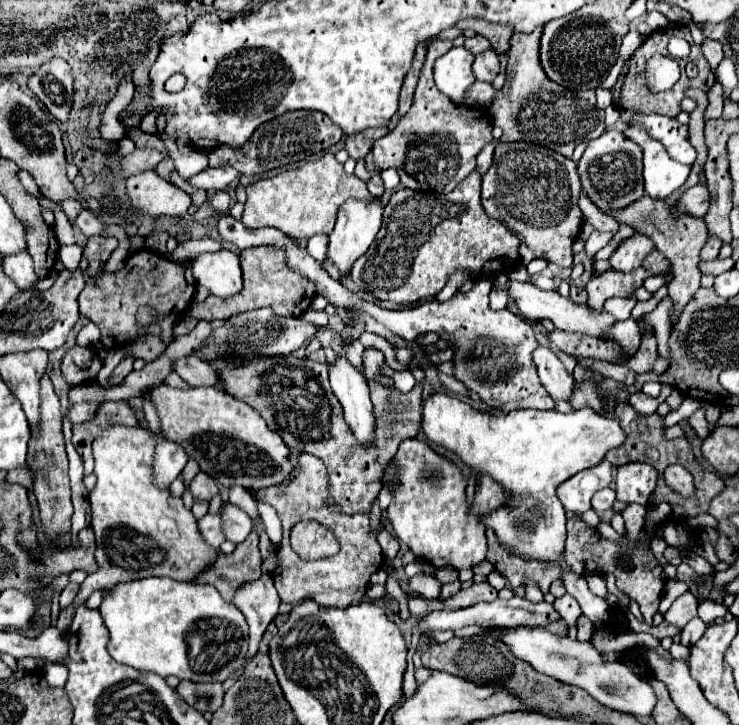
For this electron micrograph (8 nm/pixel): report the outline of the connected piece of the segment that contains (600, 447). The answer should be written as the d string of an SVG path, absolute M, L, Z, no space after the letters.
M434 392L422 406L422 428L428 440L456 452L472 470L478 472L478 476L490 474L512 496L508 498L508 504L484 518L484 524L494 528L498 540L512 552L520 556L524 554L528 560L558 562L562 566L566 592L578 600L582 614L596 628L610 624L612 608L606 600L588 590L584 576L566 568L566 514L558 502L556 486L580 470L600 464L608 450L622 446L624 430L620 424L588 408L566 414L556 410L514 410L506 416L492 416L478 412L444 392Z

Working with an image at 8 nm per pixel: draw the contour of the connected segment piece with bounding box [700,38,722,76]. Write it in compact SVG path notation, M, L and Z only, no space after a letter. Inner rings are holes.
M704 38L700 48L702 48L702 52L704 52L704 56L706 56L706 60L708 60L708 64L710 64L714 76L716 76L716 68L718 68L718 64L720 64L720 60L722 60L722 46L720 46L720 42Z

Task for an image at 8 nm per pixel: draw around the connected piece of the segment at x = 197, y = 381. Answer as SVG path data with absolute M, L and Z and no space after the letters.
M190 354L184 358L180 358L176 362L176 374L180 374L180 378L184 378L192 388L198 386L218 386L222 388L222 378L218 370L212 370L212 366L204 360L200 360L196 354Z

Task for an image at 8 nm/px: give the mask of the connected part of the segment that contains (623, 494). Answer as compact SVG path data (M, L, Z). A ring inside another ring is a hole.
M630 462L618 466L616 472L616 498L622 502L646 504L654 492L658 472L650 464Z

